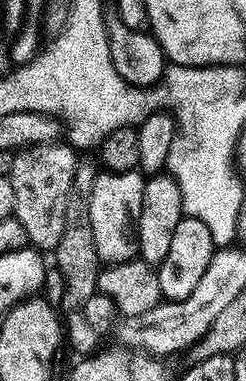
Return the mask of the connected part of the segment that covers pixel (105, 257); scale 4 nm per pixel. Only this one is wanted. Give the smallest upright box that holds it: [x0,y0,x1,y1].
[88,170,145,263]

